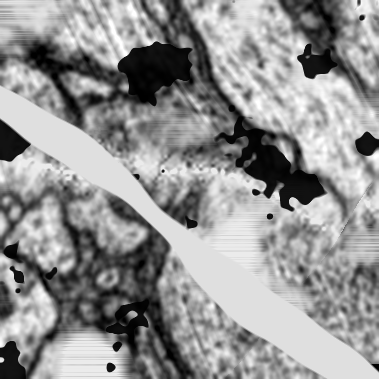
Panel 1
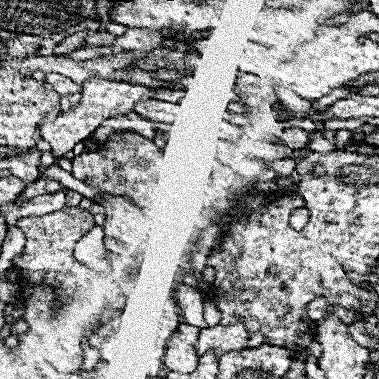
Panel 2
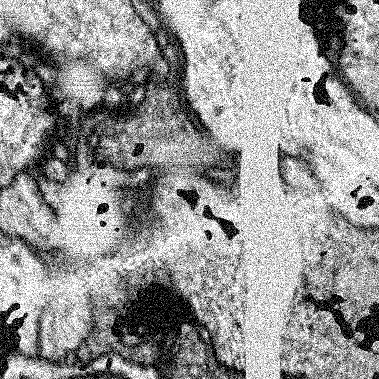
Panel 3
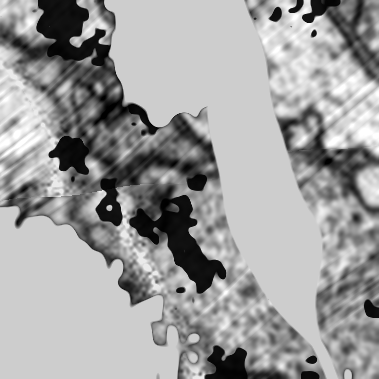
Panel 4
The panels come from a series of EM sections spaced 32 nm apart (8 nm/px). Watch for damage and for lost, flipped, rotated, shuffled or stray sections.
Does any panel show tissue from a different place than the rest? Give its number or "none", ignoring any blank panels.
2

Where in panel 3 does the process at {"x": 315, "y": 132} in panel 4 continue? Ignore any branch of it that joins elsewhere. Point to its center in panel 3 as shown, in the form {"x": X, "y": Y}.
{"x": 298, "y": 173}

